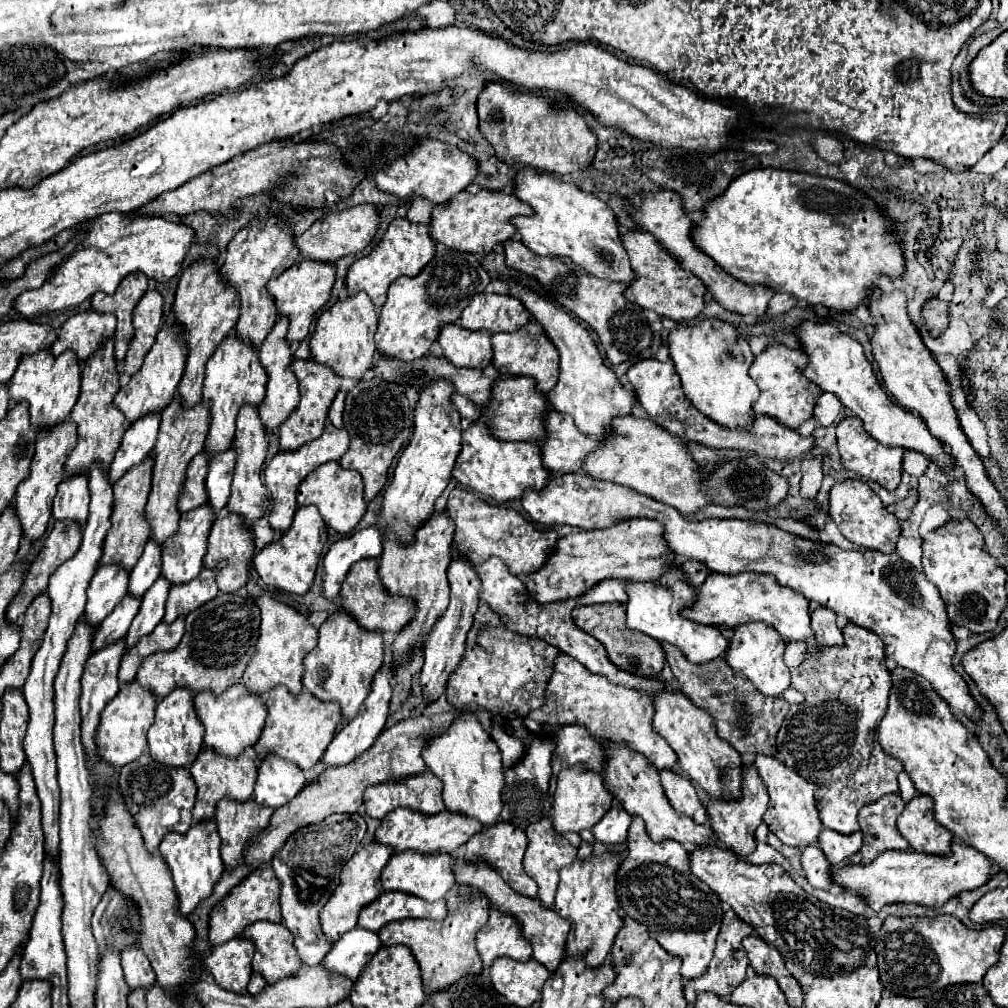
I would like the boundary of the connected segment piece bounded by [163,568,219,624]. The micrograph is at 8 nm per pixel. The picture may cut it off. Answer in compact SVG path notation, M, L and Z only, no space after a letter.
M203 568L201 574L195 580L187 582L183 586L171 588L169 598L167 598L167 612L165 612L163 622L171 624L175 618L187 616L195 608L199 608L205 602L213 600L217 596L217 592L219 592L215 576L217 576L217 570Z

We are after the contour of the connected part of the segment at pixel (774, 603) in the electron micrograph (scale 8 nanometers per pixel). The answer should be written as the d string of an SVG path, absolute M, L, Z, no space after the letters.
M713 572L699 588L697 588L697 602L681 612L685 618L695 620L699 624L725 624L727 628L735 628L747 622L765 622L773 626L779 636L785 640L807 642L813 638L811 632L811 616L809 616L809 600L793 590L787 590L771 578L771 574L755 574L755 572L741 572L741 574L719 574Z

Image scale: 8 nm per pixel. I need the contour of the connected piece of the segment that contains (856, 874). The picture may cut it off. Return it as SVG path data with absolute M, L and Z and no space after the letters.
M953 842L953 854L933 856L921 852L883 852L871 864L845 864L843 868L833 870L835 884L855 890L861 894L873 910L881 910L883 904L891 902L917 902L925 906L943 906L949 898L959 896L963 890L975 890L997 872L993 864L977 854L975 848L967 848L963 844Z

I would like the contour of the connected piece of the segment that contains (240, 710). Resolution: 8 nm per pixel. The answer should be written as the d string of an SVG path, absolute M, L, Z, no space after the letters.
M243 684L231 686L221 696L213 696L211 692L199 692L195 696L195 710L201 724L205 726L203 748L227 758L237 758L247 750L247 746L253 746L259 740L267 718L265 700L261 696L249 694Z

